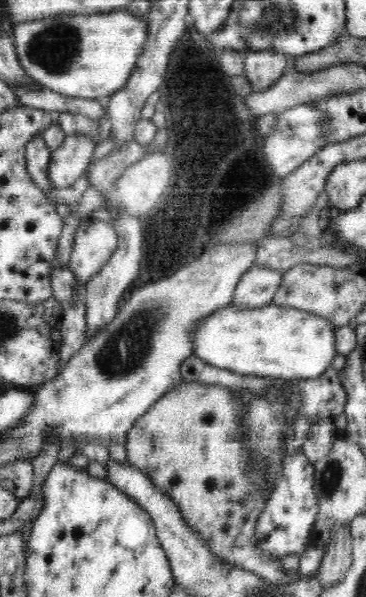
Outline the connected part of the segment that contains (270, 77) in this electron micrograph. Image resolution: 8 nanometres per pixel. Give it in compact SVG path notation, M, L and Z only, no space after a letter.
M275 51L246 52L244 75L249 79L250 90L260 91L273 84L289 67L289 58Z

